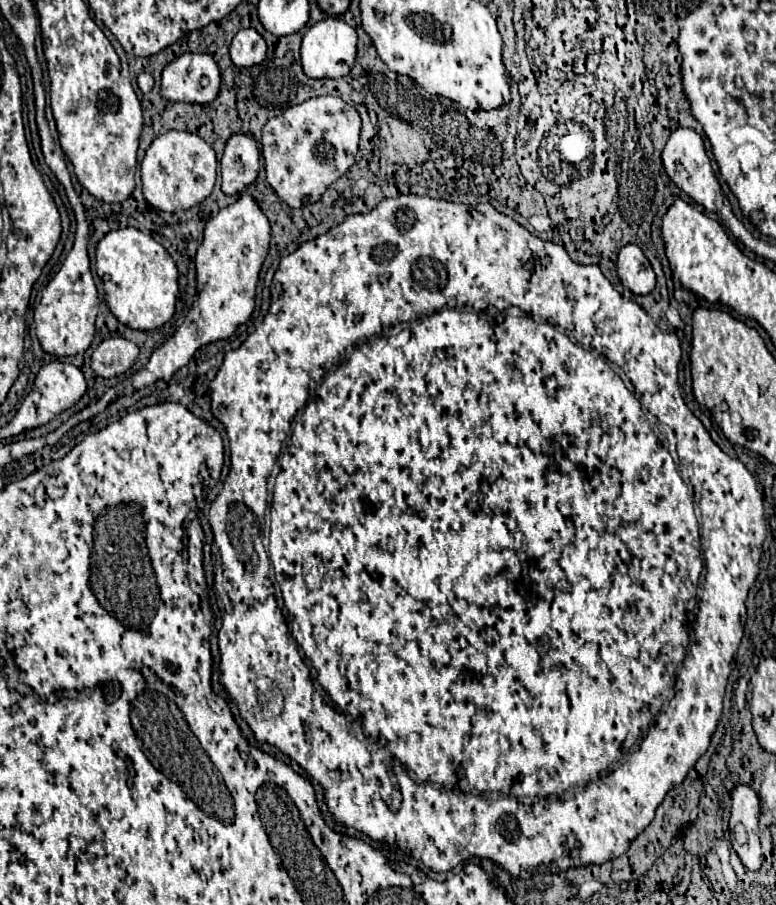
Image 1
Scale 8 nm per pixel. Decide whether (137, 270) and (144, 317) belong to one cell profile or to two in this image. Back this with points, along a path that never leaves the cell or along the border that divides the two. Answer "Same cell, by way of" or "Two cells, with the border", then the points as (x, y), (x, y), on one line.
Same cell, by way of (142, 317)

